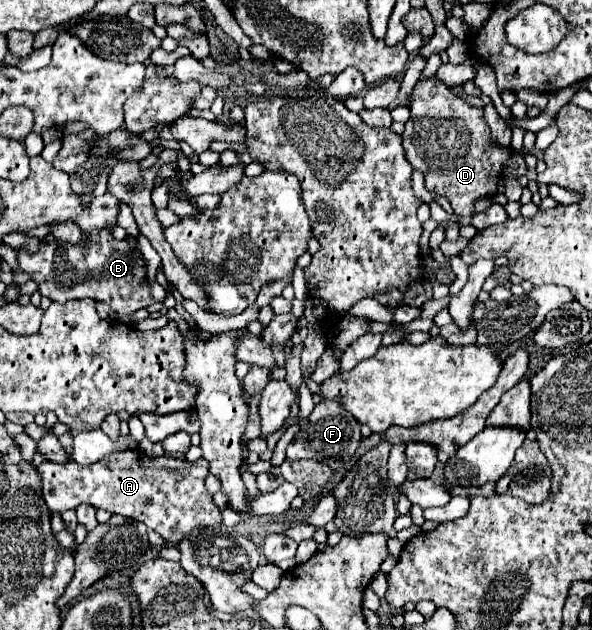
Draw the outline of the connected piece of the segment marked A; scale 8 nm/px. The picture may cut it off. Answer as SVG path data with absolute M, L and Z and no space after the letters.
M128 450L116 452L116 456L108 456L90 466L80 466L74 460L66 464L42 462L38 472L44 476L44 500L50 512L64 512L86 502L94 508L144 522L172 546L194 528L222 526L220 510L204 488L208 464L204 464L202 458L190 464L182 458L148 458L138 450Z

